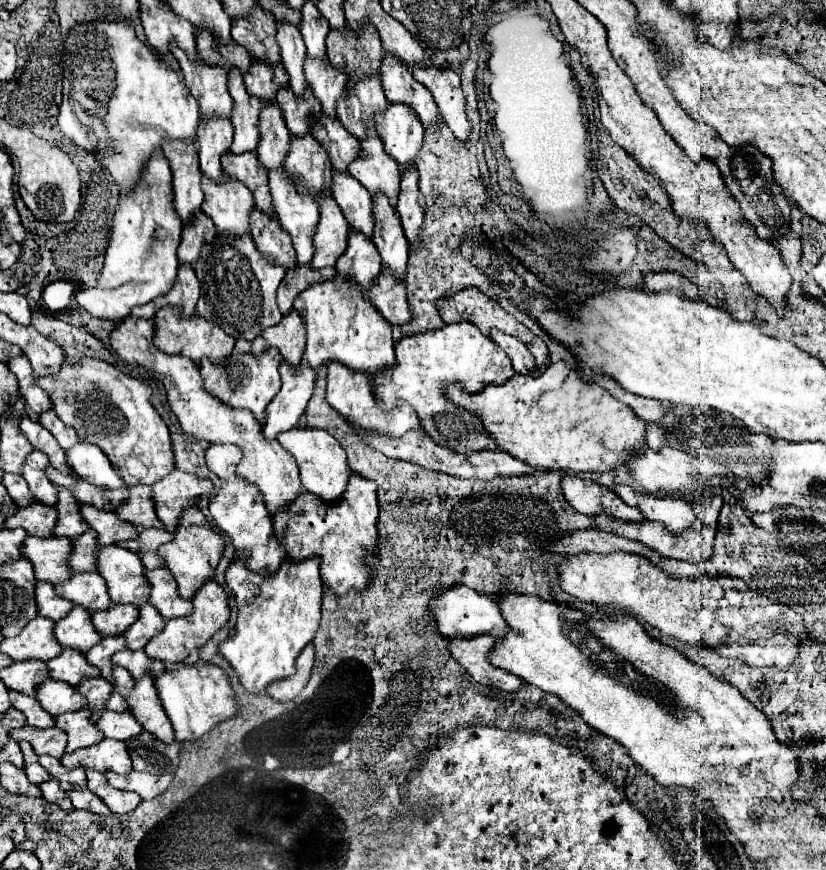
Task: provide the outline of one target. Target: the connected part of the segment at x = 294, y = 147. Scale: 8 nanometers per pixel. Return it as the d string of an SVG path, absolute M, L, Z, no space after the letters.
M311 134L291 136L291 148L285 156L283 168L291 174L299 174L305 182L305 188L315 198L321 190L329 188L325 180L327 166L329 166L329 156Z

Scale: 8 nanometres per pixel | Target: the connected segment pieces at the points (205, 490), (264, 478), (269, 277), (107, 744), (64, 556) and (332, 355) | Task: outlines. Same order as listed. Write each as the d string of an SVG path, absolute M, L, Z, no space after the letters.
M173 470L157 484L153 484L153 500L159 520L165 524L167 532L175 532L181 520L181 510L195 506L201 496L209 496L213 482L207 478L197 478L181 470Z
M127 316L125 320L119 320L117 326L111 332L111 348L129 364L139 364L159 376L159 380L165 386L167 402L177 416L183 432L205 438L211 444L235 444L243 450L243 460L237 466L237 474L251 484L255 484L265 494L265 504L269 514L275 514L277 510L283 510L297 498L301 486L299 470L295 464L295 458L277 442L277 440L265 440L261 424L257 424L257 418L249 410L231 408L223 402L217 402L205 386L199 372L199 366L185 358L185 356L171 356L161 352L153 346L155 336L155 322L145 318Z
M217 232L213 242L201 248L201 256L193 270L201 284L197 314L203 314L203 318L221 326L229 336L253 340L261 334L261 330L281 322L283 314L277 308L275 292L285 276L285 270L279 264L269 262L269 258L255 248L249 234L233 236Z
M101 740L95 746L81 748L71 754L63 754L61 758L63 766L73 770L73 768L91 768L97 772L117 772L117 774L129 774L131 768L131 758L127 754L127 748L119 740Z
M29 536L23 544L23 556L33 562L35 578L41 582L61 584L73 574L69 556L73 552L73 540L69 538L35 538Z
M335 274L331 280L305 288L295 298L293 308L299 310L299 314L305 320L307 328L305 360L311 368L317 368L331 360L339 360L351 370L375 374L377 370L393 366L395 352L391 324L385 322L385 318L381 318L381 314L369 302L363 290L355 282L349 282L349 278Z

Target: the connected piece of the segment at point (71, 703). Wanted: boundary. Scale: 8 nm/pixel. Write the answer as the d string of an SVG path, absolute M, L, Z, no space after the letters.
M43 682L37 690L37 698L53 716L87 708L87 702L79 694L79 690L73 686L65 686L65 682Z

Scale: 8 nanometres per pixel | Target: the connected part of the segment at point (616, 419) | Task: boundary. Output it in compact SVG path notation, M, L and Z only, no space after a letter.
M555 362L541 376L525 378L515 374L501 386L485 386L485 390L477 394L465 392L461 386L453 384L445 388L445 398L455 406L477 416L485 428L485 432L495 440L495 444L511 454L513 458L543 470L559 470L559 472L607 472L619 464L625 464L625 458L637 450L645 450L645 424L619 400L615 400L607 390L597 384L581 382L575 364L571 362Z

